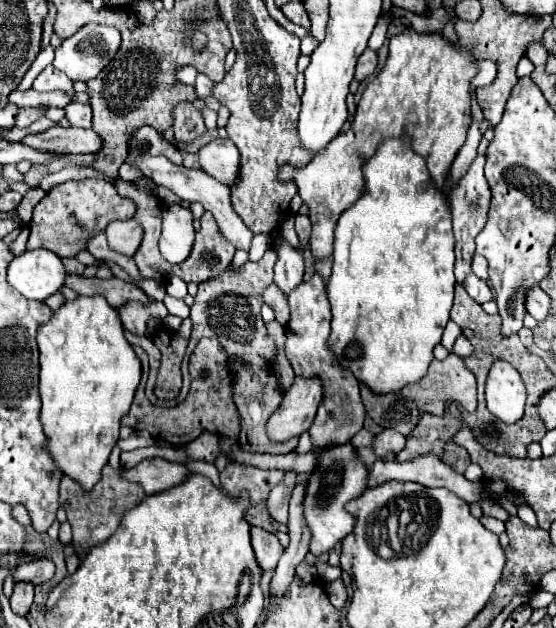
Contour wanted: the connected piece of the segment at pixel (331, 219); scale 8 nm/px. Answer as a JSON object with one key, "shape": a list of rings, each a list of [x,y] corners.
{"shape":[[[405,29],[403,33],[391,37],[389,41],[389,57],[385,61],[385,67],[379,71],[379,75],[365,87],[361,101],[357,105],[357,113],[351,121],[351,129],[347,133],[341,133],[335,137],[329,147],[317,157],[311,159],[311,163],[303,169],[293,167],[281,167],[279,179],[281,181],[295,181],[299,187],[299,195],[309,207],[309,219],[313,225],[311,231],[311,253],[319,259],[329,257],[333,253],[333,231],[337,225],[339,215],[349,207],[363,191],[363,173],[361,167],[365,161],[375,153],[377,145],[383,139],[389,137],[401,137],[409,135],[413,137],[413,151],[425,157],[429,173],[433,177],[433,183],[437,187],[443,187],[443,181],[449,173],[449,167],[465,143],[467,129],[471,125],[471,79],[477,75],[477,59],[473,57],[473,49],[463,45],[453,45],[449,39],[443,37],[443,33],[417,33],[415,29]]]}

